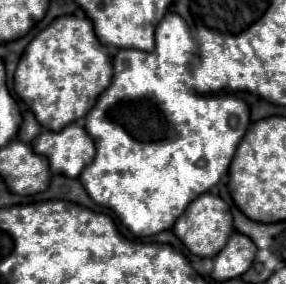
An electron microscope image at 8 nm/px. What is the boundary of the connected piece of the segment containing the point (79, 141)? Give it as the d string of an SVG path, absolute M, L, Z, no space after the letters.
M70 124L66 126L64 130L60 132L50 132L50 130L44 130L34 142L34 152L42 154L48 158L50 162L50 170L54 174L62 174L66 178L78 178L78 174L94 160L94 142L92 138L86 134L86 130L78 124Z

